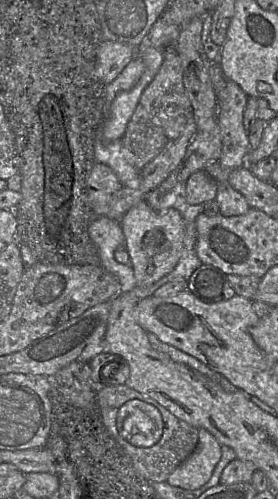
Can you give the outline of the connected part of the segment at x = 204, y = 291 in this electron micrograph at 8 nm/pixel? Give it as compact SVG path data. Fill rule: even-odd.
M202 264L191 275L187 291L207 304L228 301L237 294L227 276L216 267Z

